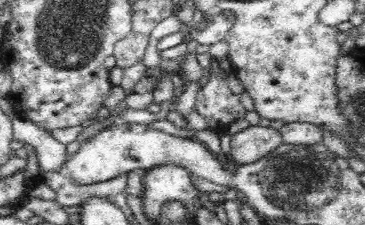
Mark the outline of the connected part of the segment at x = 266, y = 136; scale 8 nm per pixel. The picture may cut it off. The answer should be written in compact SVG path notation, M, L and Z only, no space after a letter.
M250 125L232 135L231 157L240 165L255 163L282 144L281 132L269 127Z

